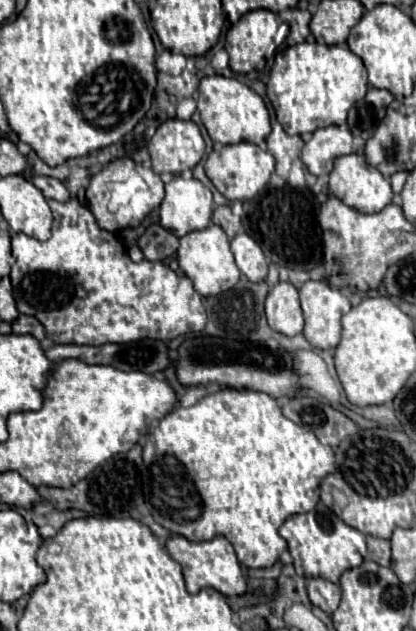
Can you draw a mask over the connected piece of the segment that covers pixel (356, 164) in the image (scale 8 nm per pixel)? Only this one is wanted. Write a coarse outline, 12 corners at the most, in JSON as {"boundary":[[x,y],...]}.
{"boundary":[[362,154],[334,162],[328,190],[374,214],[392,202],[390,182]]}

